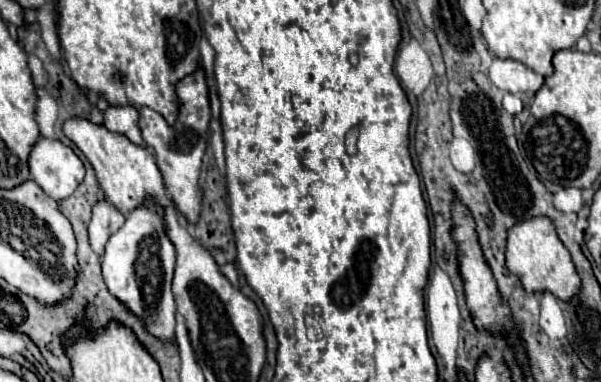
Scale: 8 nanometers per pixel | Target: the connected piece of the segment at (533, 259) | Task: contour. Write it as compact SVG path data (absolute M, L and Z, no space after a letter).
M532 218L516 224L508 230L508 246L506 246L506 266L512 274L516 274L526 286L526 290L550 292L556 298L570 302L574 294L582 288L582 280L578 278L578 270L570 258L570 252L560 242L554 224L548 218Z

